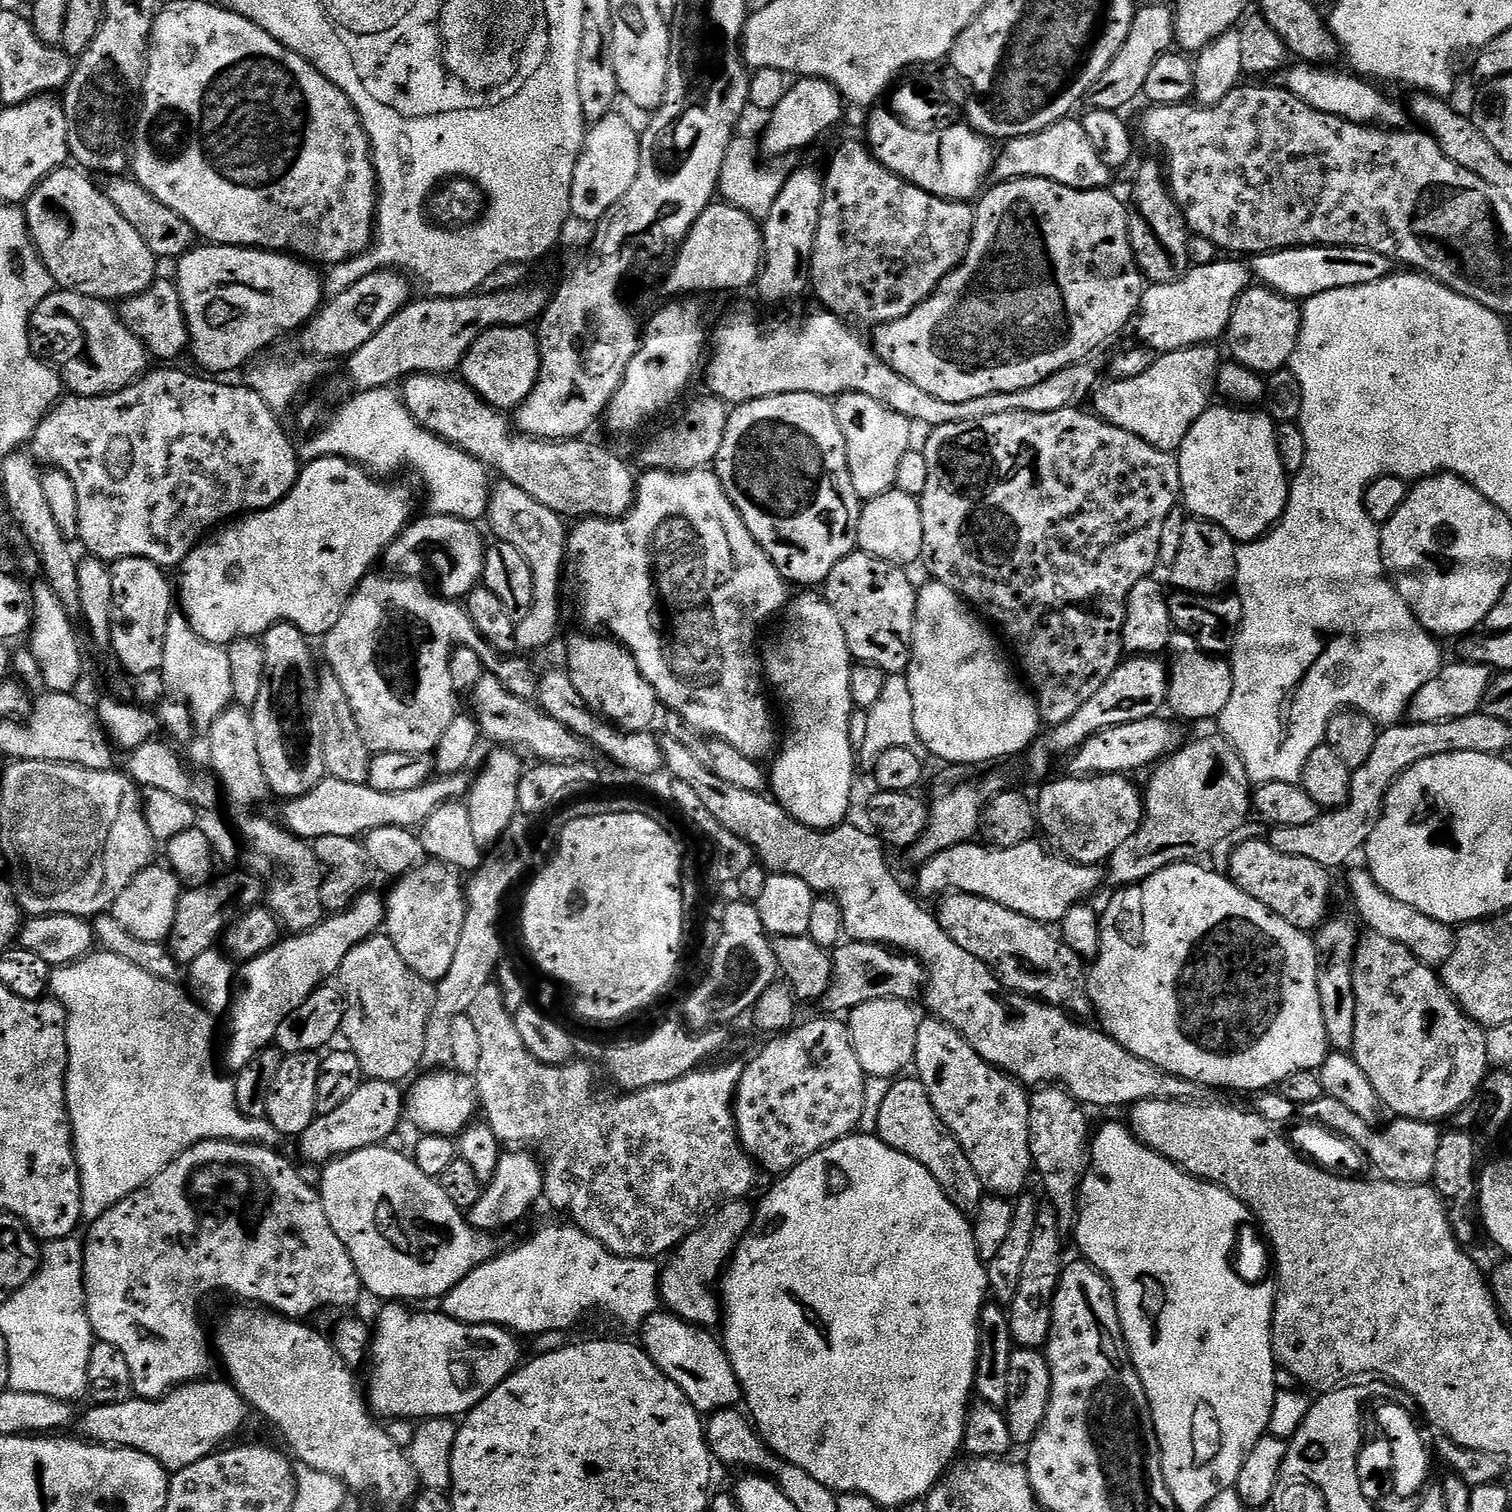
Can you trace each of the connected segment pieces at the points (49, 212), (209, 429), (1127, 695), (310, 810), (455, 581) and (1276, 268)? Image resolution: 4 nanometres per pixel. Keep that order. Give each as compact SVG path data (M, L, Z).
M65 166L51 172L26 201L29 233L45 266L63 291L77 292L95 300L123 302L131 296L142 294L156 283L158 259L139 237L138 231L106 198L101 185L91 179L95 180L87 171L76 166Z
M160 366L160 369L149 371L147 375L131 384L128 388L123 388L120 392L115 392L109 396L74 396L69 395L67 398L61 399L51 412L41 421L36 433L33 435L30 443L30 452L32 456L39 461L41 465L47 466L49 469L65 472L67 476L74 482L76 487L76 493L78 494L78 530L80 535L78 537L79 543L82 542L88 547L87 551L91 555L95 556L97 560L103 560L105 562L115 562L122 558L146 558L150 562L157 564L159 568L165 570L179 569L183 560L188 557L196 549L196 545L201 543L213 530L219 529L225 522L231 522L245 514L251 514L253 512L261 512L267 508L272 508L278 502L282 502L290 494L290 490L296 484L296 480L300 477L300 469L302 467L302 460L296 457L296 448L292 445L290 437L284 433L284 428L279 424L277 413L273 412L262 397L256 393L252 388L247 386L241 386L241 388L235 388L232 384L219 384L219 379L216 378L204 378L208 380L199 380L196 376L187 376L184 372L179 372L176 366Z
M1150 656L1125 659L1116 667L1114 674L1106 678L1102 690L1098 690L1098 694L1094 694L1090 702L1085 702L1078 709L1078 714L1074 714L1074 718L1066 718L1066 722L1041 731L1028 745L1026 759L1029 774L1034 779L1043 781L1059 756L1071 757L1091 736L1102 730L1110 730L1110 726L1126 726L1126 722L1142 722L1142 718L1161 715L1167 699L1168 670L1163 659Z
M464 772L452 776L437 775L414 790L374 790L367 784L342 782L338 778L325 775L314 790L302 796L293 796L287 801L282 815L282 823L288 831L301 836L306 841L315 842L330 835L364 838L368 832L379 827L402 827L419 829L444 804L450 804L467 797L470 780Z
M426 516L413 519L399 538L384 552L382 564L389 573L401 578L420 578L433 568L440 579L439 595L445 600L463 601L481 583L484 574L486 540L480 537L475 523L458 516Z
M1315 244L1305 248L1283 248L1277 252L1262 252L1250 260L1250 272L1261 285L1288 300L1303 302L1330 290L1365 288L1393 275L1394 262L1386 254L1365 248L1327 248Z

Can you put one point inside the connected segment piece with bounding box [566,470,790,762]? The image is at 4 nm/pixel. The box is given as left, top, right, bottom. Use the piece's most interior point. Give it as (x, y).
(680, 582)

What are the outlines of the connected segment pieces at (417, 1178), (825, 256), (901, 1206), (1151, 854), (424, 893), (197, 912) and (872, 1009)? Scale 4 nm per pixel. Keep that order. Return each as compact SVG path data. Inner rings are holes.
M392 1146L363 1148L323 1165L324 1177L318 1183L320 1201L334 1234L342 1238L342 1246L346 1246L367 1295L369 1292L377 1296L380 1302L439 1301L466 1274L497 1256L497 1237L472 1227L467 1215L443 1192L439 1179L422 1174L411 1155L403 1156L388 1147Z
M856 140L846 141L837 150L836 161L833 162L832 169L826 172L826 175L823 177L824 201L822 202L817 237L814 238L814 248L810 259L810 267L812 266L812 272L810 271L810 288L812 292L813 290L816 291L817 298L824 303L821 305L827 311L833 312L835 316L847 318L849 321L861 320L864 324L879 326L894 322L898 318L906 318L906 314L910 314L921 302L926 298L930 298L930 294L935 292L937 286L942 282L942 278L946 278L946 274L953 272L964 261L972 241L976 209L971 203L962 200L943 200L926 190L922 190L918 186L914 186L910 182L906 182L902 178L898 178L898 174L886 170L886 166L879 164L872 157L871 151L861 141L860 144Z
M875 1134L844 1136L838 1142L826 1146L814 1154L810 1154L810 1158L798 1162L798 1166L794 1166L788 1172L783 1173L777 1180L780 1181L761 1198L760 1205L758 1203L755 1205L754 1215L751 1224L748 1226L748 1231L740 1237L726 1265L726 1271L723 1273L722 1279L718 1284L718 1296L722 1301L722 1329L724 1328L722 1343L730 1366L736 1375L736 1381L740 1383L743 1403L745 1405L748 1403L747 1415L750 1417L751 1423L754 1425L760 1439L783 1463L792 1464L798 1470L805 1471L807 1475L816 1479L822 1486L832 1489L836 1494L861 1492L863 1496L868 1496L884 1510L888 1510L888 1508L900 1510L903 1509L905 1504L915 1504L923 1501L927 1497L928 1492L944 1475L949 1465L957 1459L956 1451L958 1453L961 1451L964 1443L964 1419L968 1416L970 1401L974 1396L974 1385L976 1383L976 1339L980 1329L980 1310L986 1303L989 1291L988 1269L985 1261L981 1260L976 1249L969 1217L964 1217L967 1215L961 1209L955 1208L951 1204L946 1198L944 1191L938 1186L938 1182L934 1182L930 1170L926 1170L926 1166L922 1166L918 1162L914 1162L914 1158L910 1158L890 1146L886 1146L886 1142L882 1142L879 1136Z
M1223 735L1204 736L1201 740L1185 743L1180 751L1171 758L1159 761L1151 769L1152 777L1148 780L1148 789L1143 789L1144 821L1137 830L1118 850L1114 850L1111 860L1106 864L1106 880L1110 885L1123 890L1131 885L1140 884L1150 874L1158 874L1171 864L1196 862L1216 848L1227 836L1232 836L1248 820L1253 811L1253 785L1248 779L1248 771L1236 748Z
M425 862L405 873L395 881L392 893L387 893L386 907L384 909L383 931L394 942L394 950L402 954L402 962L414 970L422 978L438 982L446 978L450 971L450 965L454 963L454 953L458 950L458 938L462 938L462 926L468 913L466 903L466 888L462 883L461 877L447 864L439 862Z
M252 874L226 876L219 880L183 891L175 910L175 924L166 944L172 957L179 965L187 966L199 954L211 951L223 935L230 921L240 910L255 907L264 896L264 884ZM260 899L260 900L259 900ZM216 942L216 944L215 944Z
M871 1000L852 1009L846 1023L854 1054L858 1054L858 1062L862 1062L865 1077L896 1078L907 1064L909 1067L915 1061L918 1015L912 1007L906 1000Z

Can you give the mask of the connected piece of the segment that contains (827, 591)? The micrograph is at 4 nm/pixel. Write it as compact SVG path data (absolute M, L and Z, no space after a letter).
M851 552L822 585L822 595L838 614L853 661L878 666L886 674L907 673L912 657L912 639L916 621L917 585L903 567L887 564L865 552Z

